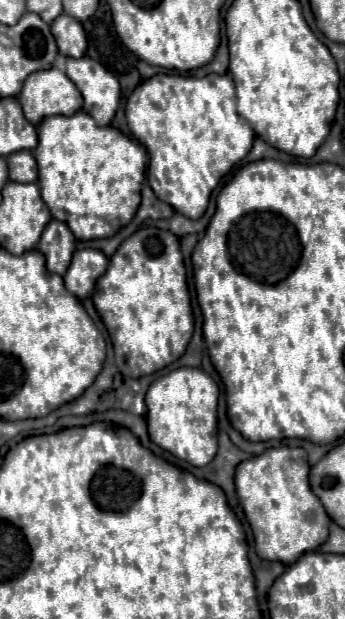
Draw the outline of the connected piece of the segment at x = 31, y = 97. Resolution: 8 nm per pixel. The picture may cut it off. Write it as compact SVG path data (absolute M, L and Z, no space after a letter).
M56 66L28 76L18 100L26 120L34 126L38 126L44 116L70 116L82 108L82 96L78 88Z

